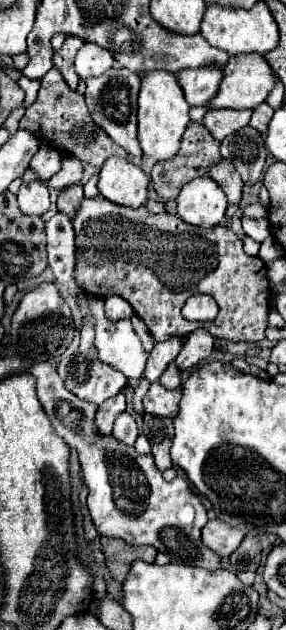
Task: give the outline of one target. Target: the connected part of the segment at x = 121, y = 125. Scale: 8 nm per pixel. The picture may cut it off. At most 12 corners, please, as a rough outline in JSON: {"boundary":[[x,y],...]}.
{"boundary":[[125,67],[87,79],[93,121],[131,157],[141,77]]}

